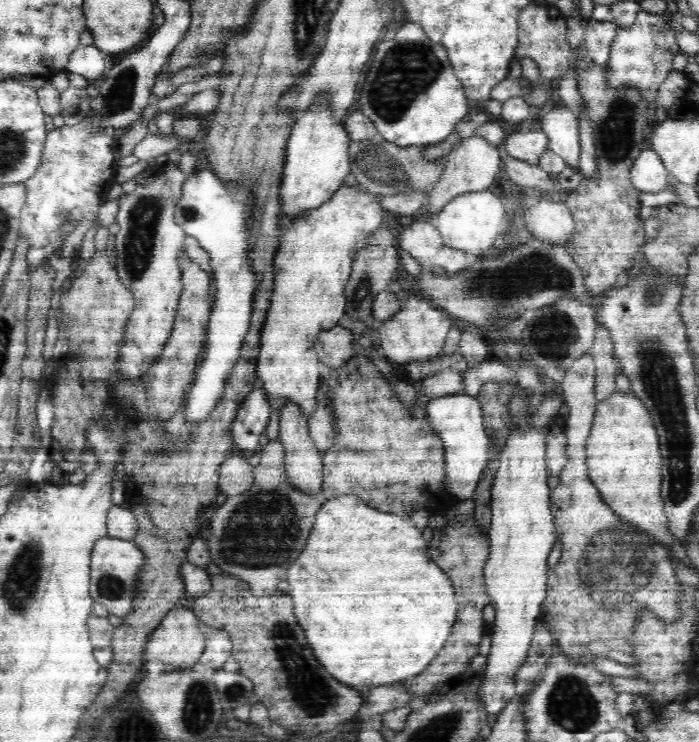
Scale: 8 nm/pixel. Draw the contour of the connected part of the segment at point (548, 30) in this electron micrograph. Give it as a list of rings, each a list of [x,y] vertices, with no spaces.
[[[532,3],[522,10],[518,18],[518,48],[514,58],[522,61],[529,58],[534,61],[544,80],[558,81],[571,70],[572,48],[566,41],[567,19],[554,4]]]

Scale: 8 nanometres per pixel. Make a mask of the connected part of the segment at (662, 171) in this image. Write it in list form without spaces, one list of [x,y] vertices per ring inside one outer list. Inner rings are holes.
[[[648,142],[630,171],[631,183],[641,192],[662,192],[671,181],[668,169]]]

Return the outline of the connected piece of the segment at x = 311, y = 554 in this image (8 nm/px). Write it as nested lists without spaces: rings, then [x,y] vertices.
[[[350,494],[323,500],[304,552],[288,568],[288,582],[294,614],[318,662],[361,694],[377,686],[399,685],[400,680],[420,674],[442,650],[458,614],[450,577],[428,558],[428,546],[414,522],[375,510]]]

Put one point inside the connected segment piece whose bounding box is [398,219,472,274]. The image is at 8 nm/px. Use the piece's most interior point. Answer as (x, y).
(421, 239)

